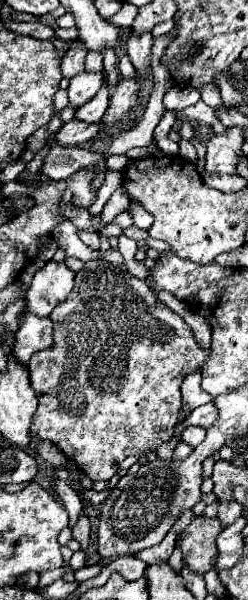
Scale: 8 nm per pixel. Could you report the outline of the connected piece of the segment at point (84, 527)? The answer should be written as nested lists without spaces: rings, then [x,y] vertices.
[[[82,512],[80,520],[76,522],[76,528],[72,528],[72,536],[82,544],[82,550],[88,550],[88,540],[90,540],[90,520]]]

